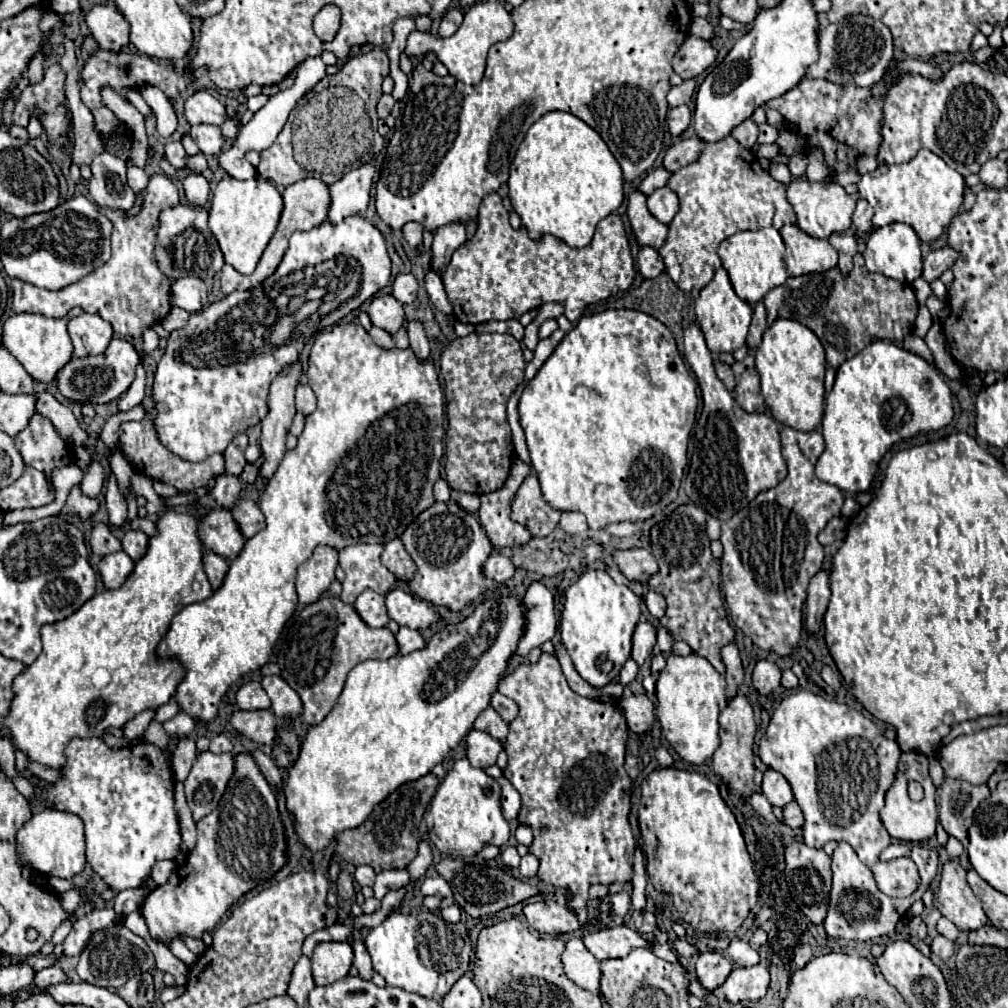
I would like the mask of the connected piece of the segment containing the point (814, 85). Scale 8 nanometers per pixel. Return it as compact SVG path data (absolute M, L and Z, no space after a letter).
M804 79L800 81L794 89L790 89L786 95L780 95L778 99L772 99L768 103L768 109L776 109L782 113L784 121L788 121L792 125L792 131L804 139L804 147L806 149L822 149L824 153L824 163L828 167L828 177L842 185L846 189L848 195L854 195L858 191L858 179L860 179L860 171L856 169L856 161L862 155L876 155L878 147L882 145L882 99L886 99L884 95L872 95L870 87L854 87L850 83L830 83L828 79Z

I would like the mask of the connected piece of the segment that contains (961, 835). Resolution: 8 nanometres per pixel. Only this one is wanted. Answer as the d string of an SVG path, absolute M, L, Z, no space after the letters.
M944 777L944 783L936 789L938 795L938 821L950 837L958 841L968 839L974 811L978 803L990 795L988 785L972 785L962 779Z

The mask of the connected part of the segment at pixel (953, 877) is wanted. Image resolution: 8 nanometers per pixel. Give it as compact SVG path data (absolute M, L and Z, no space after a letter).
M948 861L942 867L936 907L960 931L976 931L988 923L980 899L972 893L966 881L966 871L956 861Z

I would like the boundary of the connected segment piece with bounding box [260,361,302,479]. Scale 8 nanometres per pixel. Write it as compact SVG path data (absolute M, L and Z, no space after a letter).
M290 363L290 367L284 367L274 379L268 395L268 415L262 419L262 453L266 457L266 463L260 467L260 475L272 477L278 463L282 461L286 447L286 435L292 425L292 419L296 415L294 407L294 387L298 387L302 375L302 363Z

